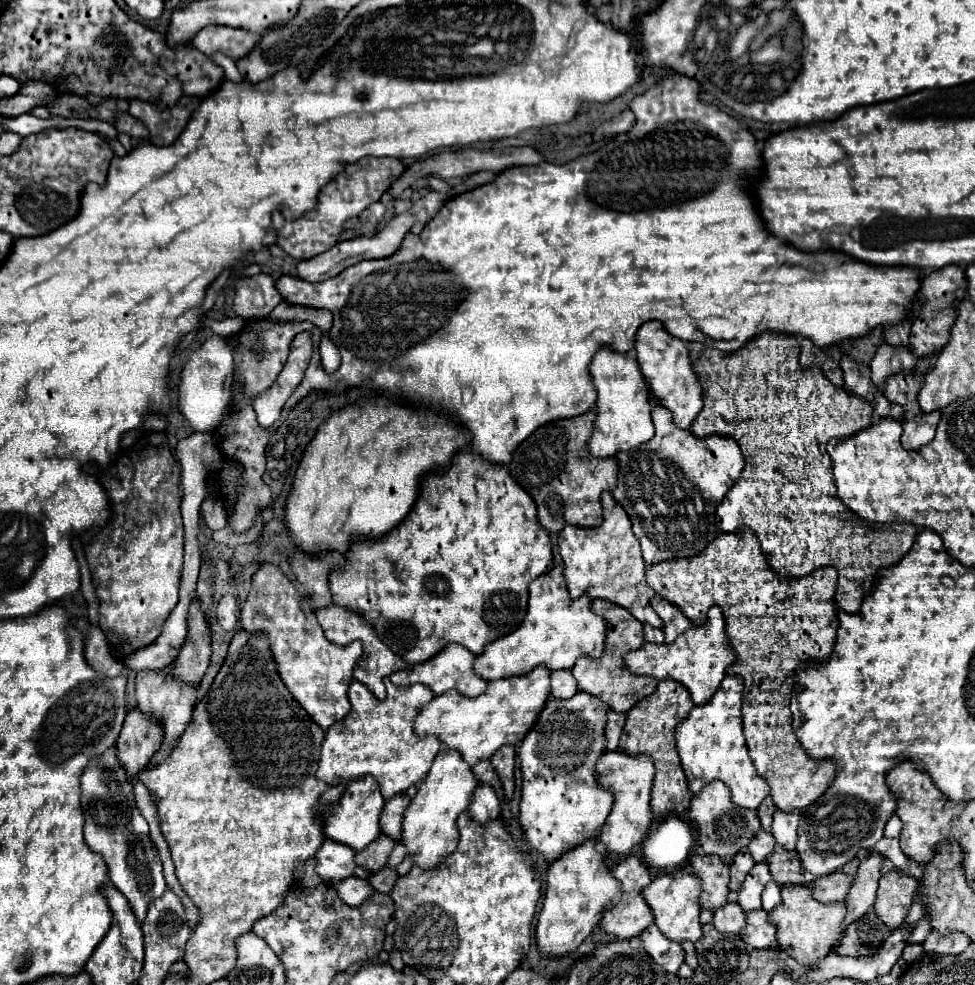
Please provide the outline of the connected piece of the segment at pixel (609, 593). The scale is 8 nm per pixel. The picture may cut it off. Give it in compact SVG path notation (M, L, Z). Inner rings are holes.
M602 492L604 522L598 528L574 528L566 526L558 536L560 556L564 560L564 578L572 598L588 594L594 598L606 598L614 604L630 610L638 620L662 628L662 618L650 608L654 590L646 584L646 566L638 538L632 534L630 518L624 508L612 498L610 492Z

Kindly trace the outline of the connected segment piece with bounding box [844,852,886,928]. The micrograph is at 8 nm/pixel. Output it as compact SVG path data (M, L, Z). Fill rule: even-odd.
M870 852L866 862L860 862L858 872L854 876L854 884L846 896L846 906L848 906L848 914L844 920L844 928L858 920L860 916L864 916L874 900L876 900L876 890L878 890L878 880L882 876L882 864L884 864L884 856L880 852Z

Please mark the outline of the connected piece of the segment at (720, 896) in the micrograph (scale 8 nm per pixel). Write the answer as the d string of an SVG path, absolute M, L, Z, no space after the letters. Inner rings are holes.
M692 856L690 858L694 874L702 878L702 894L700 894L700 906L702 908L722 908L722 904L728 902L728 864L724 860L718 860L718 856Z

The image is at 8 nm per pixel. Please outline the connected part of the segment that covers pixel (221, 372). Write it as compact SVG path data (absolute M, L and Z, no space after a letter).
M228 336L208 338L186 362L178 386L178 408L188 424L197 432L212 432L224 410L230 406L230 386L234 378L234 346Z

